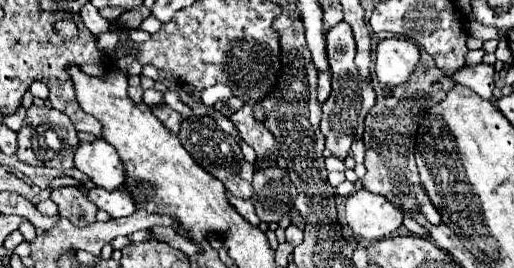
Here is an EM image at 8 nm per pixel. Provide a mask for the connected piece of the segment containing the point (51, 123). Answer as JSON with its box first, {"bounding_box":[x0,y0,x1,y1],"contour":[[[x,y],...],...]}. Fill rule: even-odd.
{"bounding_box":[16,105,78,169],"contour":[[[32,105],[26,111],[26,117],[22,121],[22,127],[18,131],[18,153],[16,157],[22,163],[34,165],[34,167],[54,167],[54,169],[70,169],[74,167],[72,155],[78,147],[78,135],[74,131],[74,125],[70,119],[52,109],[52,107],[36,107]]]}

